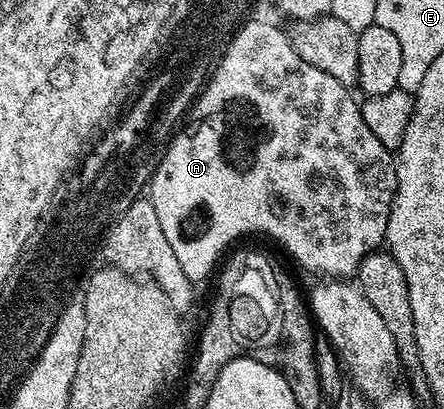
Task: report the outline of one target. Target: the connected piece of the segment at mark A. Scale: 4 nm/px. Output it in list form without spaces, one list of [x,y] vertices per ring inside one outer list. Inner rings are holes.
[[[267,19],[248,20],[238,30],[233,47],[227,53],[226,61],[221,66],[214,68],[211,78],[215,85],[207,89],[207,97],[199,101],[199,109],[195,109],[195,117],[199,121],[191,121],[191,129],[175,141],[175,149],[167,153],[167,161],[163,161],[159,168],[159,174],[152,177],[149,182],[149,200],[153,203],[153,211],[157,211],[157,220],[161,223],[161,231],[165,233],[165,239],[169,239],[169,247],[173,247],[173,255],[177,255],[177,263],[181,263],[181,271],[187,273],[187,277],[193,283],[200,283],[207,277],[203,269],[211,269],[218,259],[219,253],[228,252],[227,244],[243,237],[246,233],[264,233],[272,237],[277,244],[283,245],[283,249],[303,269],[311,273],[320,273],[323,279],[351,279],[359,272],[359,264],[370,253],[376,252],[386,242],[387,224],[391,208],[395,202],[395,192],[399,184],[395,174],[396,158],[392,150],[386,149],[381,139],[372,137],[369,127],[365,127],[365,119],[361,112],[360,102],[355,102],[352,90],[343,85],[332,75],[327,75],[324,70],[313,67],[307,63],[304,54],[293,44],[292,38],[282,33],[275,25],[270,25]],[[190,209],[203,209],[203,217],[207,220],[207,226],[203,233],[196,237],[186,237],[183,234],[183,224],[186,223],[187,213]]]

